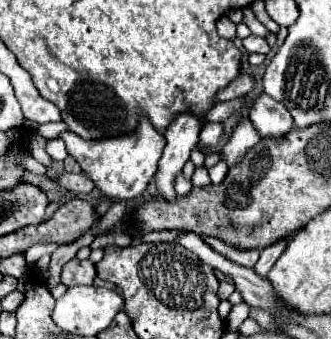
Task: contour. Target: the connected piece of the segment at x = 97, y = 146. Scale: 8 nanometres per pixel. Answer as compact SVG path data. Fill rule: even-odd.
M141 116L139 126L131 134L103 138L103 140L81 140L73 132L65 132L59 138L65 140L67 152L79 162L79 166L89 174L95 186L113 200L131 200L143 194L149 180L157 172L157 162L163 154L165 138L153 128L149 118Z

